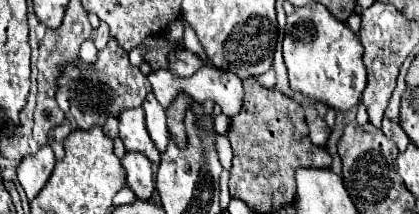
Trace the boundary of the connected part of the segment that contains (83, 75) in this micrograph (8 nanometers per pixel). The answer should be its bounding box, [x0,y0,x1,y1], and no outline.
[56,37,152,129]

